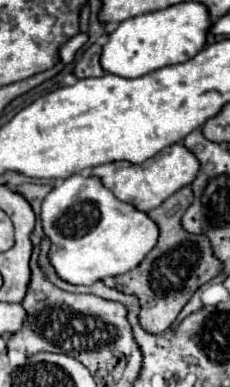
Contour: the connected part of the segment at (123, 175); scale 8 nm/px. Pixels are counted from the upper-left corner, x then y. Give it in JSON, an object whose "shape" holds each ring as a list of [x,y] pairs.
{"shape":[[[183,143],[165,147],[161,153],[157,153],[153,159],[147,159],[141,165],[133,165],[129,161],[113,161],[97,165],[91,171],[91,175],[97,175],[103,181],[103,185],[115,193],[117,199],[131,203],[141,211],[151,211],[159,207],[167,197],[177,193],[181,187],[191,185],[195,173],[199,173],[199,161],[195,161],[195,155],[189,149],[183,149]]]}

